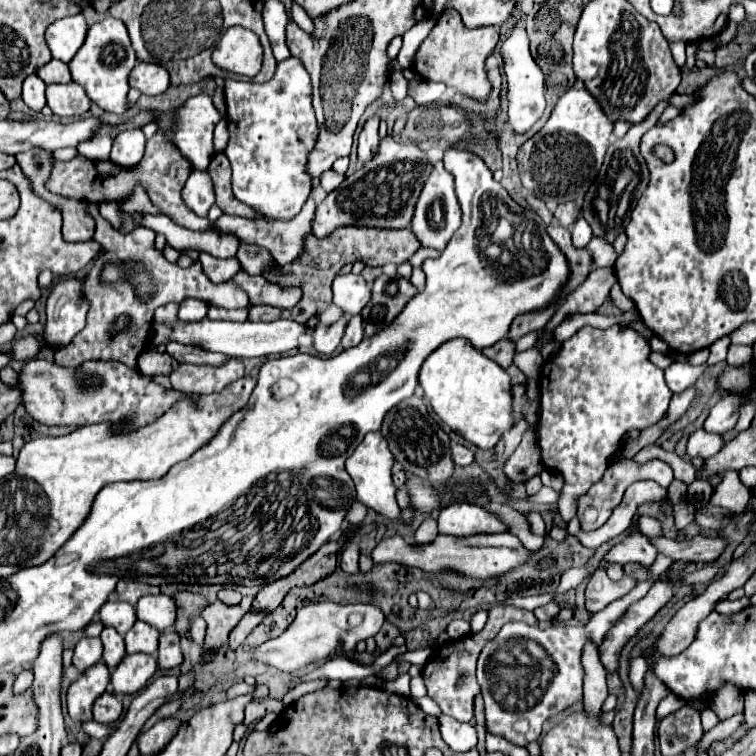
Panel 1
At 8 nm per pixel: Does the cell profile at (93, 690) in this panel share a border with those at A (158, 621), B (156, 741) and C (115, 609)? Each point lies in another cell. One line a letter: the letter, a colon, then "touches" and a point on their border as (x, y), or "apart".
A: apart
B: apart
C: apart

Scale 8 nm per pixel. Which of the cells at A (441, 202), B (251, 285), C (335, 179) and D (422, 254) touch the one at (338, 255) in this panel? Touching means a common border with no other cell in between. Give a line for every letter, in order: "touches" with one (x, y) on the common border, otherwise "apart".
A: touches (415, 235)
B: touches (281, 288)
C: apart
D: touches (414, 253)

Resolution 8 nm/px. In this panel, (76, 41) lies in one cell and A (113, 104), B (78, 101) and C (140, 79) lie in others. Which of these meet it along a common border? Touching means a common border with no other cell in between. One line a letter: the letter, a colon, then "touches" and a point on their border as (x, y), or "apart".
A: touches (80, 46)
B: apart
C: apart

